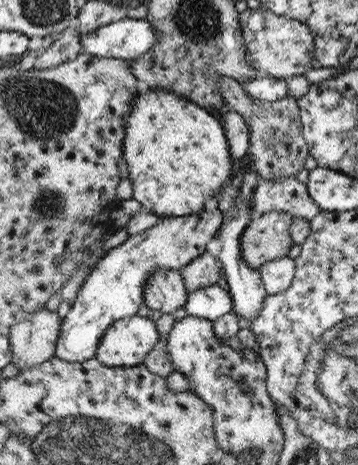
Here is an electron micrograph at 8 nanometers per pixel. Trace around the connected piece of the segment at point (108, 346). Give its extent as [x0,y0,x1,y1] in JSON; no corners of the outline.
[97,316,161,367]

